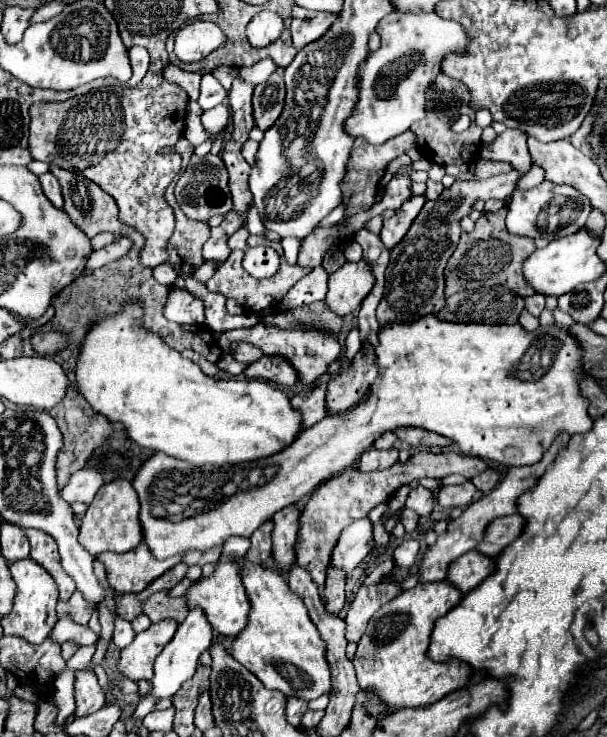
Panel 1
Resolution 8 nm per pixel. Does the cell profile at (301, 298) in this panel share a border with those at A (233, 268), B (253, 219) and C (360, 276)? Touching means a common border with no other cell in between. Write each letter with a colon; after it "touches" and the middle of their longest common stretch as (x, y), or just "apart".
A: touches (290, 289)
B: apart
C: touches (327, 288)

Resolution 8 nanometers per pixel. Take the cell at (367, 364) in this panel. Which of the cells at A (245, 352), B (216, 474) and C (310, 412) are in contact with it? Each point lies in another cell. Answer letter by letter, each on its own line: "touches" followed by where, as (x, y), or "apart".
A: apart
B: touches (368, 389)
C: touches (325, 400)

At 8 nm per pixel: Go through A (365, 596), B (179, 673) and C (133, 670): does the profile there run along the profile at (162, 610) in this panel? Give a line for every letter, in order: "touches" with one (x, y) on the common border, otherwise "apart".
A: apart
B: touches (185, 616)
C: touches (166, 619)

